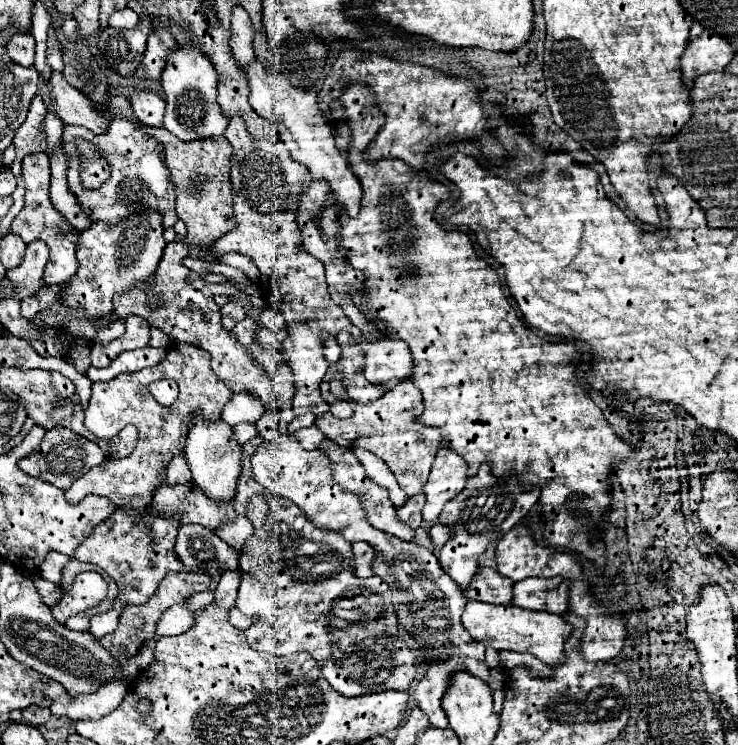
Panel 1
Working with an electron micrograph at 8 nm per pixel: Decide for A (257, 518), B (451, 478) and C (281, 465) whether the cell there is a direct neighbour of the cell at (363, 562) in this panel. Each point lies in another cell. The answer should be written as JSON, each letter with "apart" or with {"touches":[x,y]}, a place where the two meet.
{"A":"apart","B":"apart","C":{"touches":[364,541]}}

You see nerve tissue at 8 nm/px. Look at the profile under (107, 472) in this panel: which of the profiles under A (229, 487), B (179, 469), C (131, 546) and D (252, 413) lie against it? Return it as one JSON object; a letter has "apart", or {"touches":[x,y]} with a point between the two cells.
{"A":{"touches":[191,422]},"B":{"touches":[169,464]},"C":{"touches":[134,508]},"D":{"touches":[224,405]}}

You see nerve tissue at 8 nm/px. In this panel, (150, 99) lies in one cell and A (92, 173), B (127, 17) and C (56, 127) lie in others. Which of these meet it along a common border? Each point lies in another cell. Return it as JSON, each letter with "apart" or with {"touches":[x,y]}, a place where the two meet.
{"A":"apart","B":"apart","C":"apart"}

